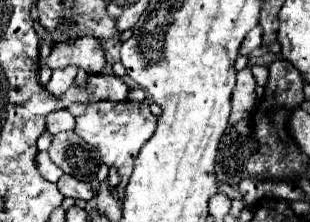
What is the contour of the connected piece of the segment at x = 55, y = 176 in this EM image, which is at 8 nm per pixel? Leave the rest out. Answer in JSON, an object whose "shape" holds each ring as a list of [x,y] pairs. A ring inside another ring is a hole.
{"shape":[[[40,151],[40,153],[38,153],[38,157],[36,157],[36,165],[38,165],[40,173],[42,173],[46,179],[50,179],[50,181],[58,181],[60,175],[62,175],[62,171],[50,161],[48,151]]]}

